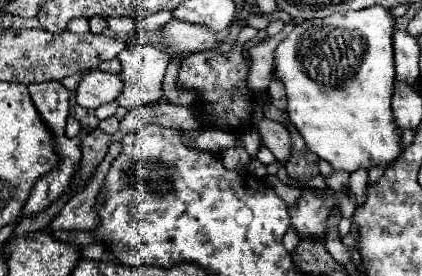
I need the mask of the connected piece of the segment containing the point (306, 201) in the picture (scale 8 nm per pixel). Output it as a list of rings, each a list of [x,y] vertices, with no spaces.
[[[303,192],[299,202],[295,206],[289,206],[291,228],[295,228],[299,236],[315,236],[323,240],[327,232],[325,222],[333,206],[337,206],[335,200],[325,200],[311,192]]]

